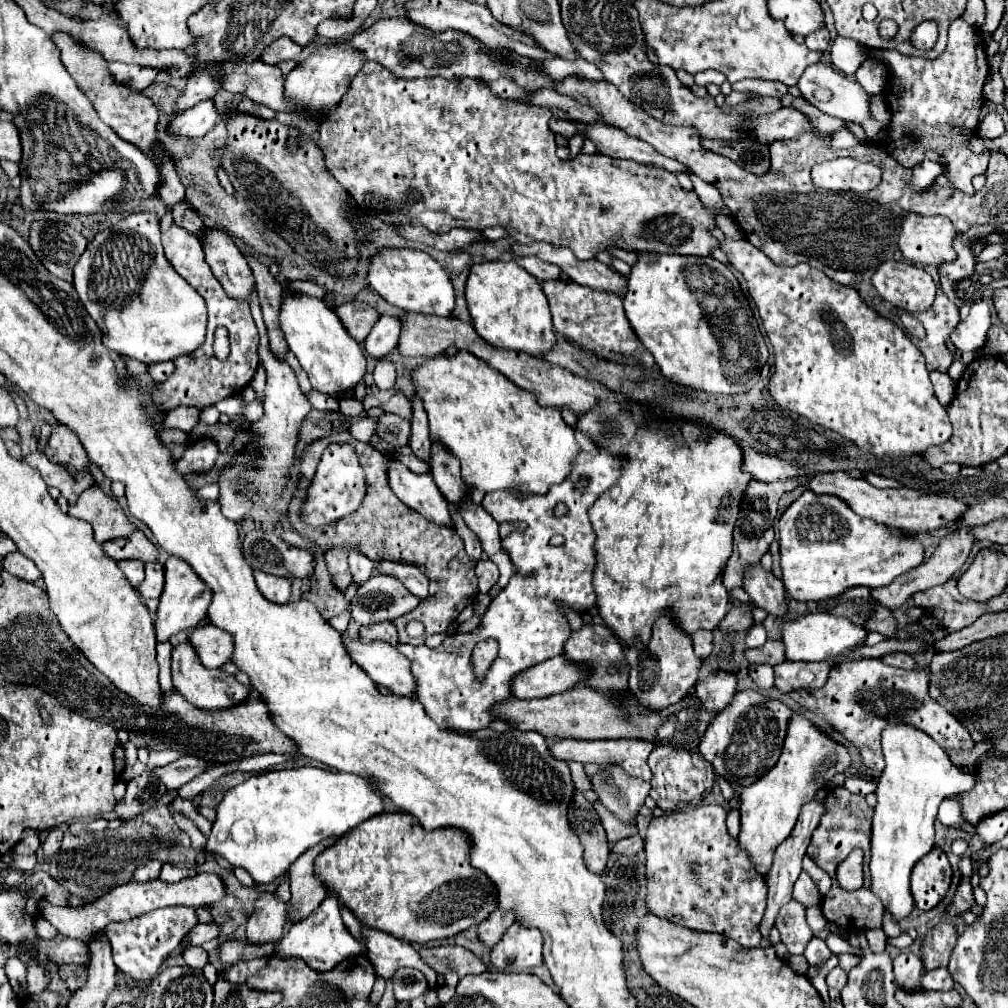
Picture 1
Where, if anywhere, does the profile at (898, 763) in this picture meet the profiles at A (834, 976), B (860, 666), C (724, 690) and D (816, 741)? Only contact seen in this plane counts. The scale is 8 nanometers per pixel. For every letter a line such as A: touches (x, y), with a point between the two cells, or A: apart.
A: apart
B: touches (908, 724)
C: apart
D: apart

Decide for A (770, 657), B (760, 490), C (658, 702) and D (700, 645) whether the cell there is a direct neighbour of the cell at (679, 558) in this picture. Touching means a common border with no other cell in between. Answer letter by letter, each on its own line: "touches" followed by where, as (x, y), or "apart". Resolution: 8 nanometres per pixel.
A: apart
B: touches (732, 536)
C: touches (653, 626)
D: touches (701, 629)

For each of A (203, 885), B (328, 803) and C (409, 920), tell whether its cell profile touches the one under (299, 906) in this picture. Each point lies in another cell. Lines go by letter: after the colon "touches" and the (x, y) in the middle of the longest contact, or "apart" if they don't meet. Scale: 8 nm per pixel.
A: apart
B: touches (303, 854)
C: touches (315, 874)

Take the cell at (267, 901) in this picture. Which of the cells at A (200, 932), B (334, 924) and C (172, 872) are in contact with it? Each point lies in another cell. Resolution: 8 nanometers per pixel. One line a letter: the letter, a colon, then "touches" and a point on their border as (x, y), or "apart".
A: apart
B: touches (283, 934)
C: apart

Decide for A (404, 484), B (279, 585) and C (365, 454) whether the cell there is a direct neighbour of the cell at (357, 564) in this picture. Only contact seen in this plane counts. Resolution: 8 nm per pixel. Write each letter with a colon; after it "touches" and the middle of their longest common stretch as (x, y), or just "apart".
A: apart
B: apart
C: touches (363, 553)

